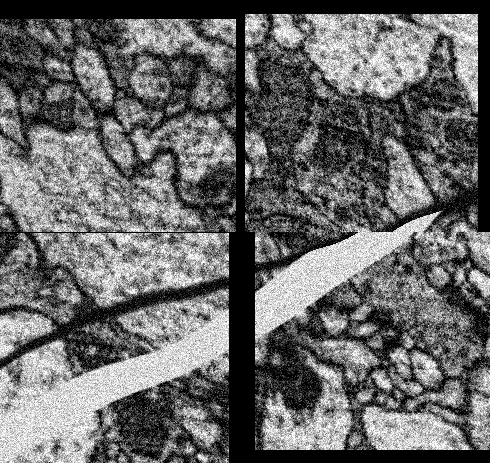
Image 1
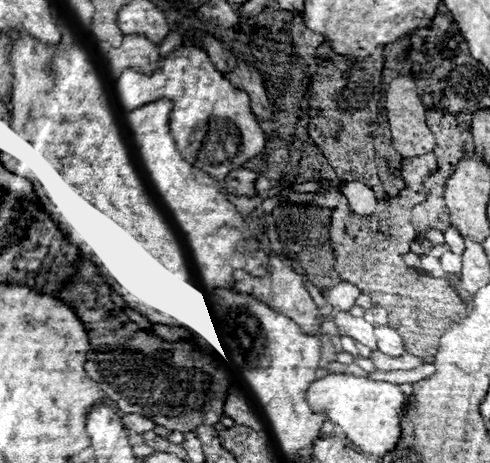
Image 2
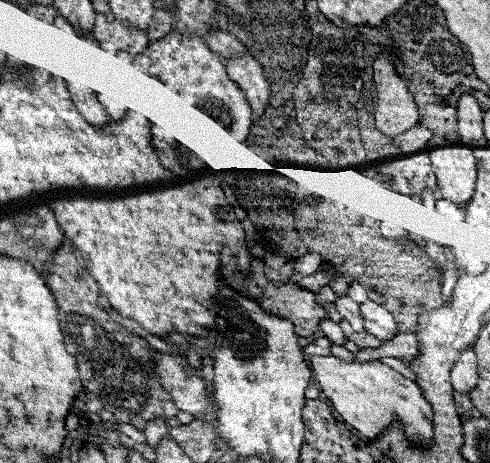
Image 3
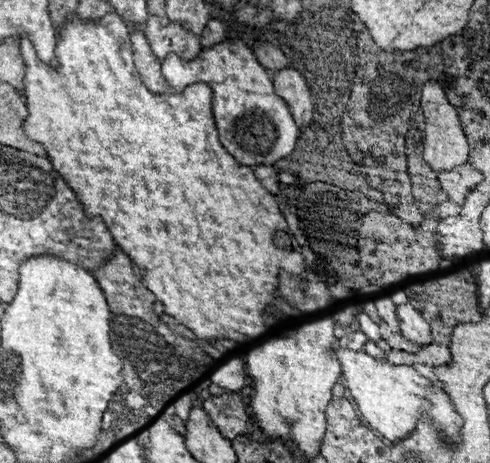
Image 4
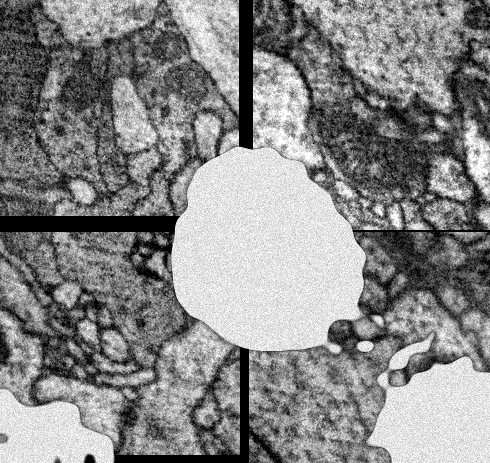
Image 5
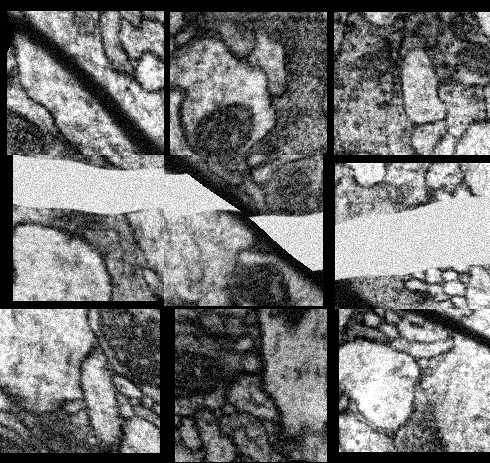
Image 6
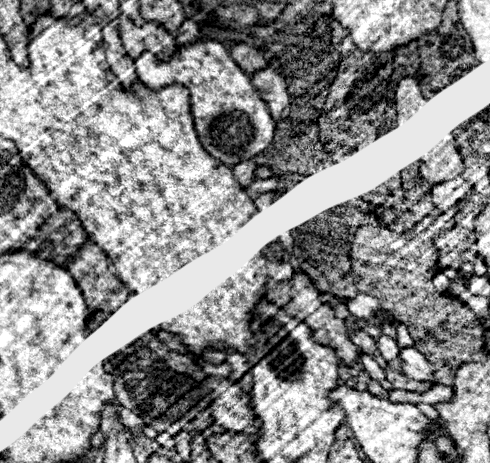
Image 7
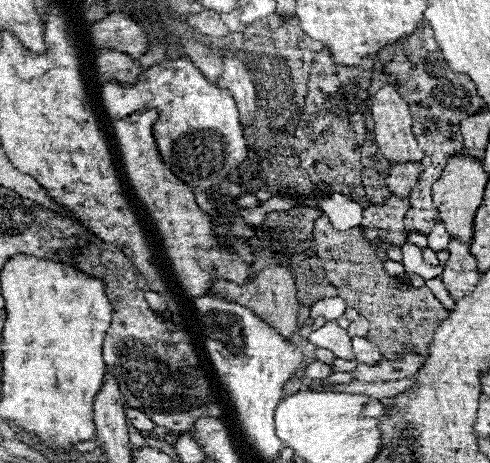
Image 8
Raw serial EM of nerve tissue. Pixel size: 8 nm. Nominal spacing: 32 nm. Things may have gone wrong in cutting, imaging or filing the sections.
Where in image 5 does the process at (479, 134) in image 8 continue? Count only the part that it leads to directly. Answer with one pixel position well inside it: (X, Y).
(209, 130)

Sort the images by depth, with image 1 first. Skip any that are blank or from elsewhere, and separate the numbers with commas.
1, 3, 4, 7, 5, 2, 6, 8

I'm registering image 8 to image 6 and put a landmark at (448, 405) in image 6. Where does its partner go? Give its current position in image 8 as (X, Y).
(427, 439)

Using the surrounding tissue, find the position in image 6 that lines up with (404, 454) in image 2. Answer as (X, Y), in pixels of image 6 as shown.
(418, 430)

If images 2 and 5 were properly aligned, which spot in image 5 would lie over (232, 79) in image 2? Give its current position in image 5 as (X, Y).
(462, 316)

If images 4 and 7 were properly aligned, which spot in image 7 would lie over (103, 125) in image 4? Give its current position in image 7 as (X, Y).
(74, 121)

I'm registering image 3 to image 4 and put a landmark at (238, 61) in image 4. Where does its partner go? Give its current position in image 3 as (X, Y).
(186, 48)

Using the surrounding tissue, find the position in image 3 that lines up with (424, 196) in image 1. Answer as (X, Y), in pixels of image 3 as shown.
(407, 109)

